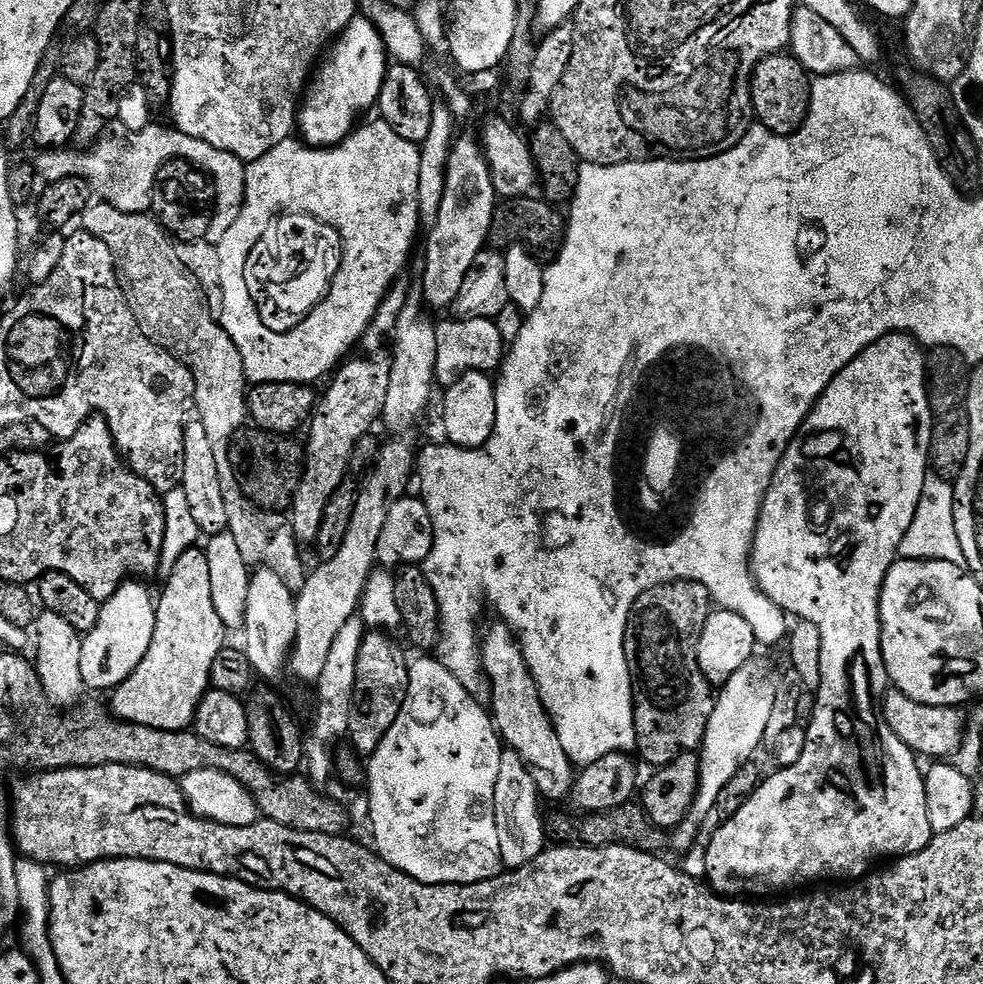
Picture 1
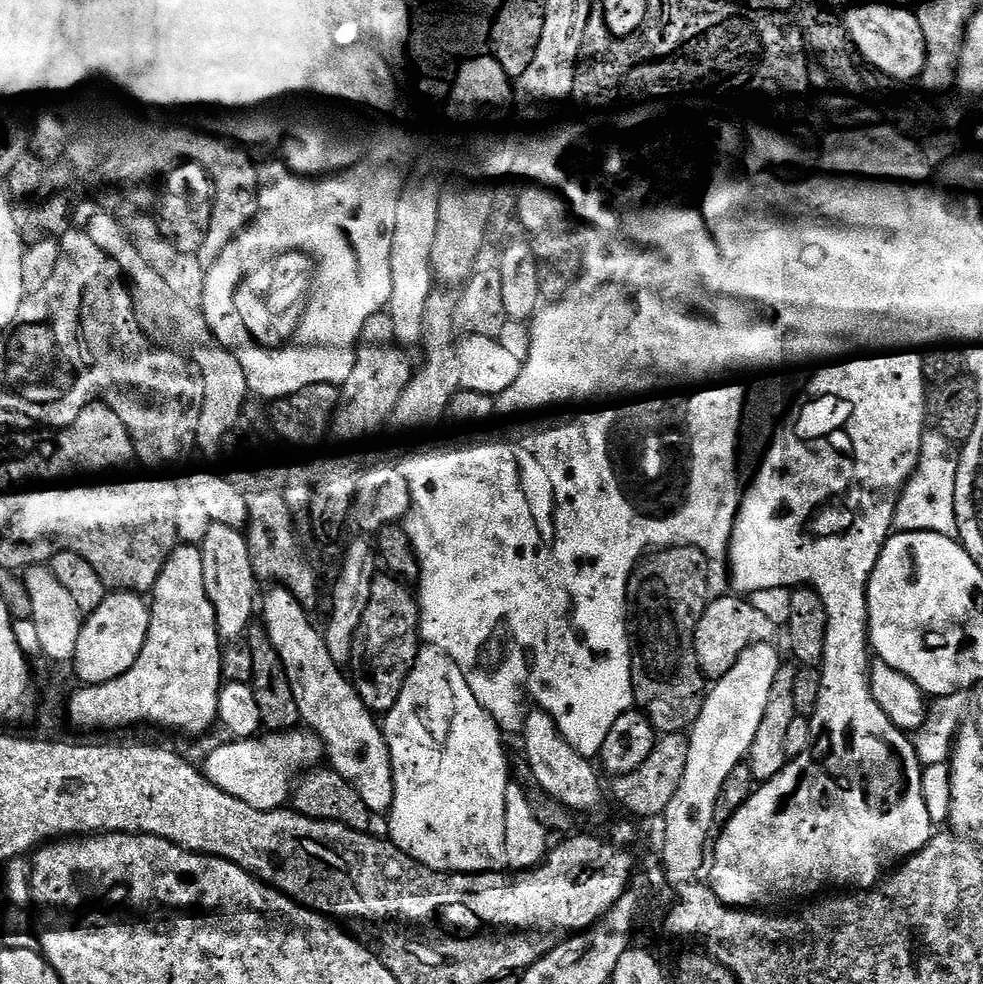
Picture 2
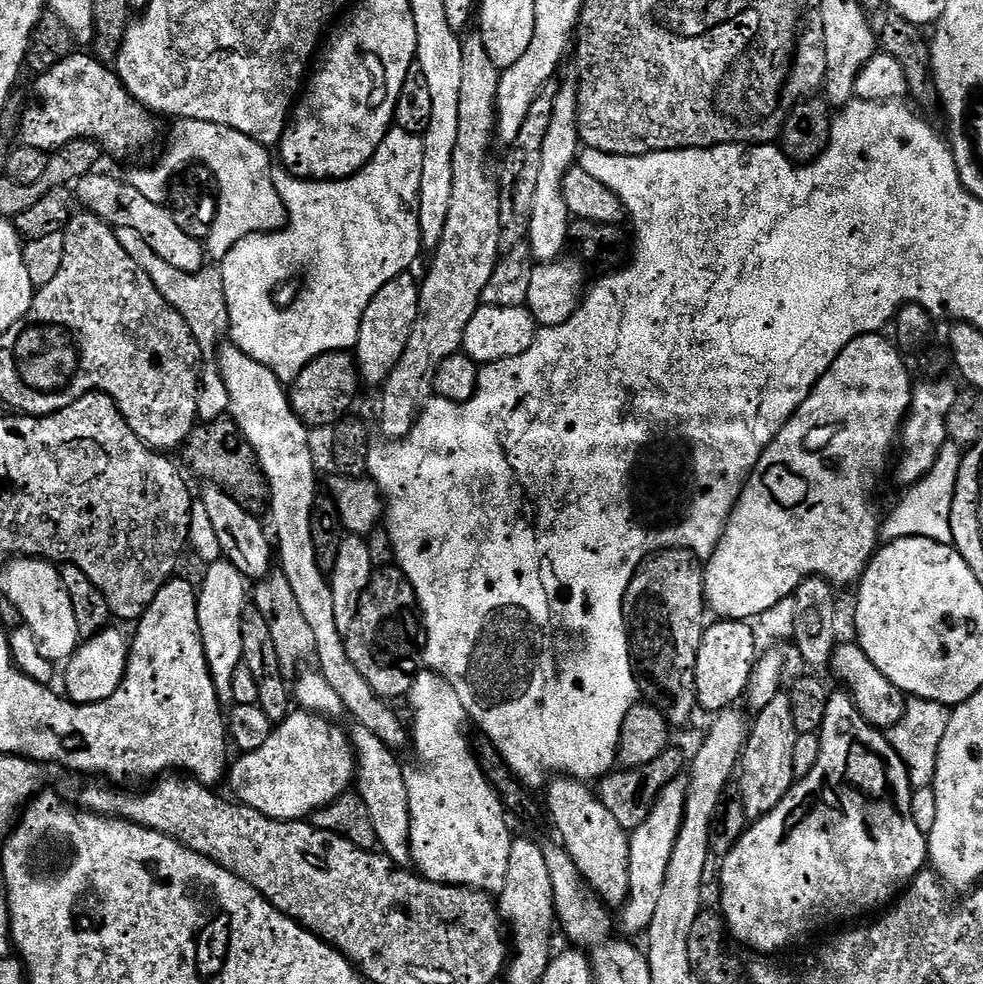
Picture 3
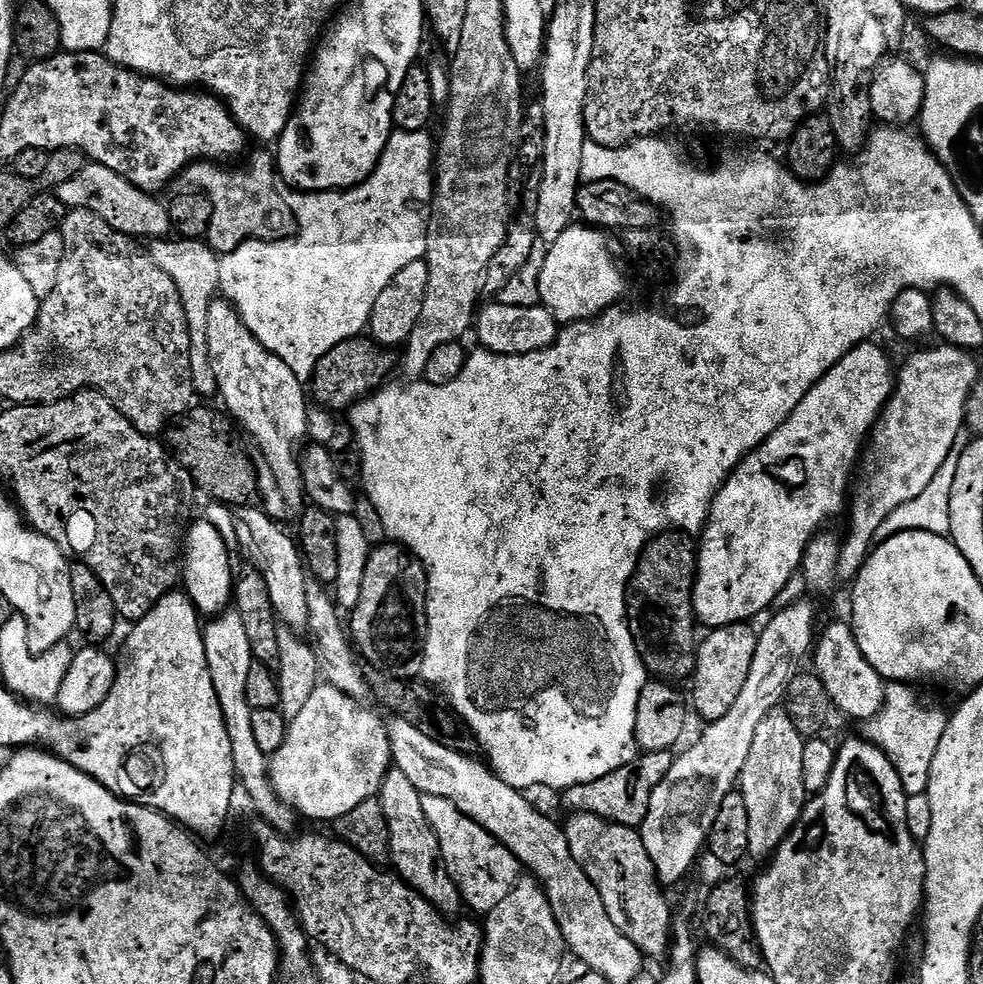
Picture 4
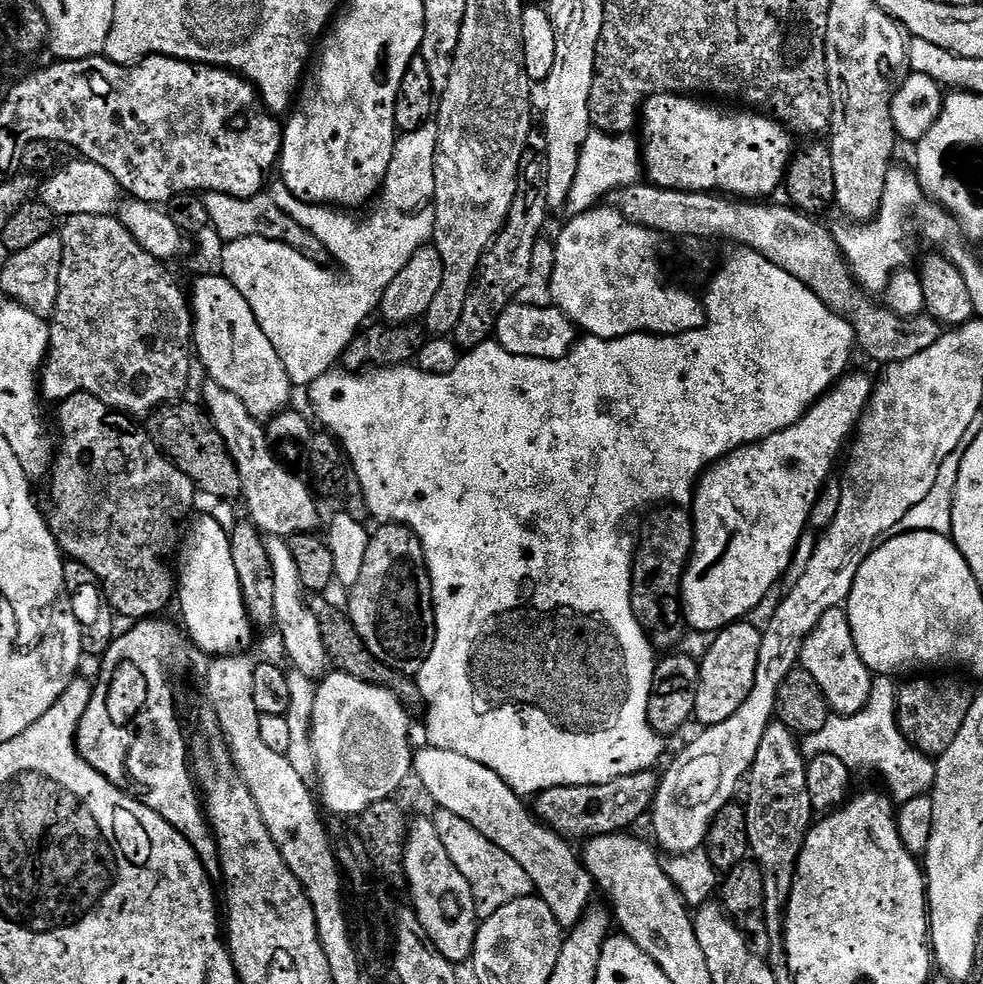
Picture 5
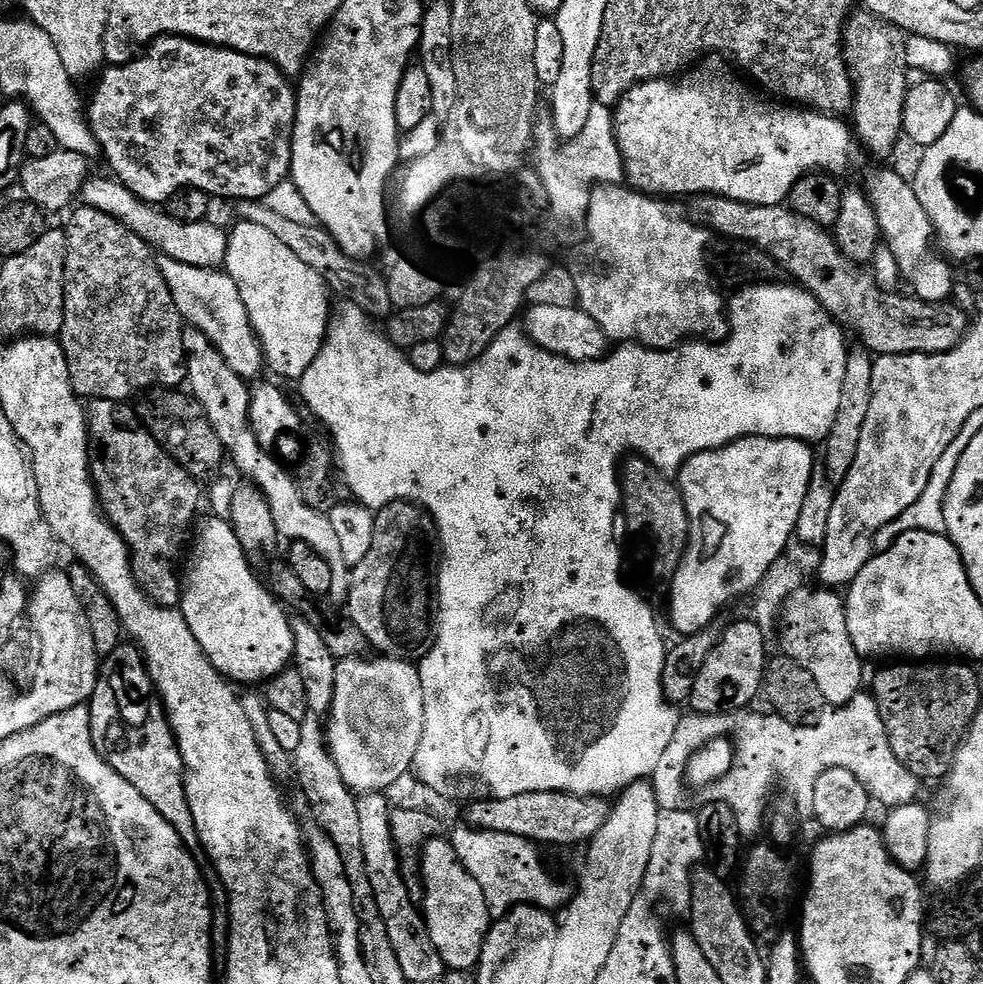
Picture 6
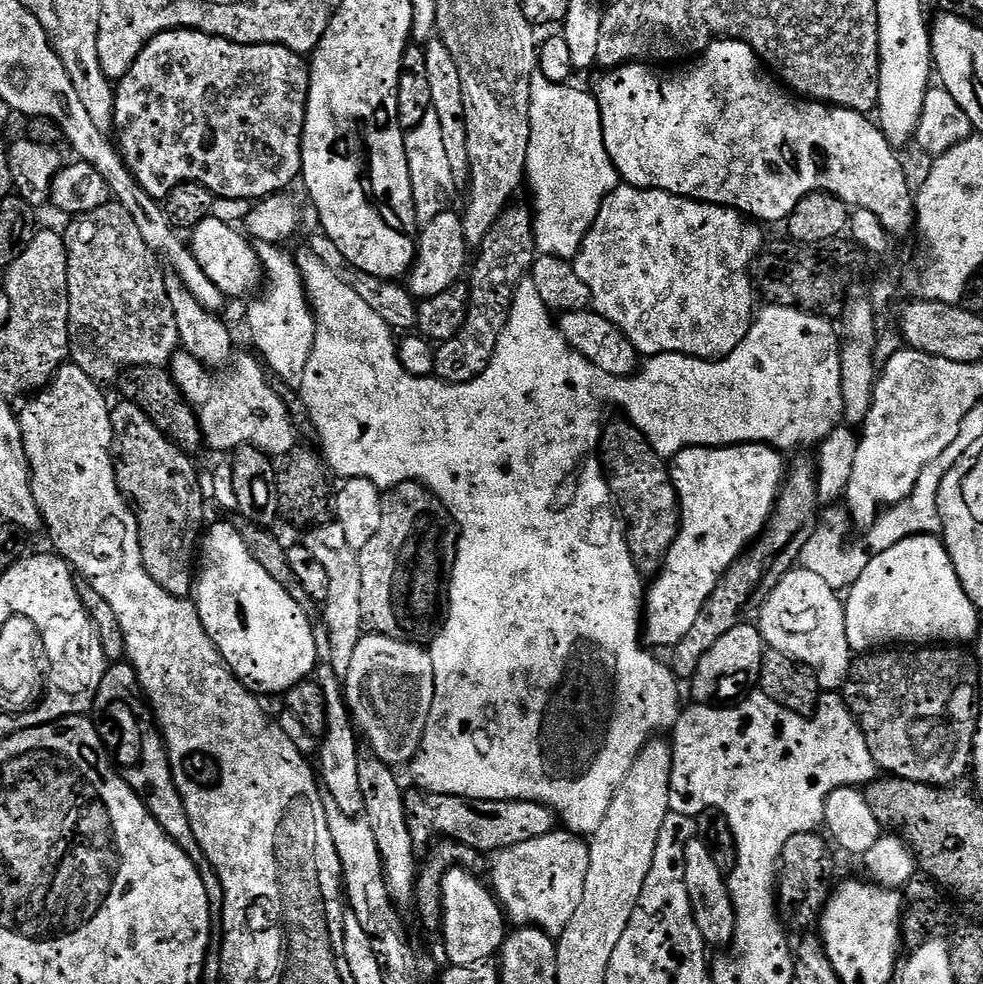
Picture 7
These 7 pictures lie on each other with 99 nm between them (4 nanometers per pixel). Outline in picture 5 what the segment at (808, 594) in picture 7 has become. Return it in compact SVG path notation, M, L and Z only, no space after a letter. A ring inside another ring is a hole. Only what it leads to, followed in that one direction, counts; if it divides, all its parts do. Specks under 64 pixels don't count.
M843 607L831 608L826 610L826 614L822 614L818 626L814 626L802 646L799 667L805 668L810 678L814 678L818 686L822 686L822 694L828 699L829 709L833 713L849 716L858 714L866 706L872 693L874 676L858 654L848 614Z

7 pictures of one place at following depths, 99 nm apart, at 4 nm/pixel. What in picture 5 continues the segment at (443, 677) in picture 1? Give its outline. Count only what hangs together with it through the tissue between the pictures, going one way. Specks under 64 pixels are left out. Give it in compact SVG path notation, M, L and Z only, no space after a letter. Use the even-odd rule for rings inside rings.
M437 811L434 816L438 838L442 838L442 846L446 846L446 854L450 854L450 862L462 870L466 882L470 882L476 906L481 917L493 916L502 906L514 902L523 896L533 895L534 887L526 870L515 861L514 857L499 849L470 824L456 814Z

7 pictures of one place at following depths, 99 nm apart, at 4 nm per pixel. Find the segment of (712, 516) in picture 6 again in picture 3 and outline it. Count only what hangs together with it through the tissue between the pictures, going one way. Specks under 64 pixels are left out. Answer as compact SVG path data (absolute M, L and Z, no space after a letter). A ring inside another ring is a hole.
M873 334L871 336L856 336L854 338L854 342L850 342L846 346L846 350L842 350L838 354L838 358L832 361L830 367L825 368L824 372L820 377L818 377L815 384L811 385L808 397L806 399L801 400L800 405L798 406L798 410L792 415L786 423L782 426L782 430L779 432L776 437L772 439L770 442L770 446L765 450L764 453L760 455L760 460L752 467L752 473L749 474L748 480L744 483L744 489L740 491L740 497L736 499L736 504L732 508L732 513L728 516L728 520L724 523L724 533L722 534L722 538L718 542L718 546L714 550L714 554L710 557L707 557L706 563L704 564L704 602L705 605L710 609L711 615L713 612L713 617L722 619L722 620L742 620L748 622L752 616L760 616L764 611L770 610L772 606L781 602L782 599L787 596L793 595L797 586L804 581L808 576L823 576L825 580L828 581L829 584L833 586L841 586L840 584L848 584L851 582L859 581L860 577L864 575L864 570L868 566L868 562L870 559L870 553L873 551L874 544L871 544L868 540L860 540L856 541L856 512L860 512L864 507L868 504L868 488L872 488L876 483L880 480L880 475L883 474L884 471L889 471L890 461L894 456L894 445L897 443L898 437L900 435L900 430L904 422L904 417L908 415L908 408L912 405L912 390L914 387L914 380L911 380L908 377L908 368L904 365L905 357L902 355L900 348L897 347L895 343L891 339L888 340L884 337L884 334Z

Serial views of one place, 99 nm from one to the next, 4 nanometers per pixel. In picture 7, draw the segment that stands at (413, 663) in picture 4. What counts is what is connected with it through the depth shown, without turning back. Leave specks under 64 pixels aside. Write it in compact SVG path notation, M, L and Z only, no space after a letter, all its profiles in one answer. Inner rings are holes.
M408 480L404 484L387 489L382 496L382 522L378 526L378 534L374 534L374 538L370 538L370 542L366 542L366 546L359 549L360 565L362 566L362 614L367 627L373 633L382 636L398 638L421 646L431 645L432 641L436 639L436 635L444 629L444 621L448 615L448 585L452 583L452 567L456 561L456 547L459 541L460 530L456 527L452 511L434 495L429 485Z

